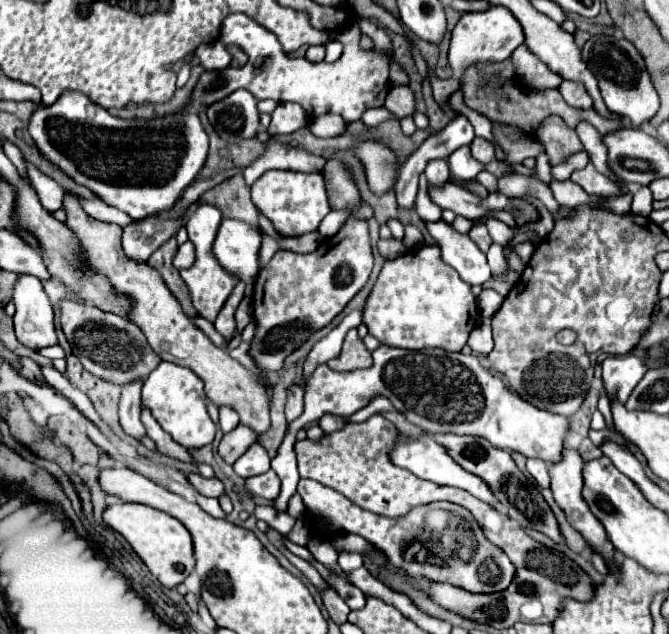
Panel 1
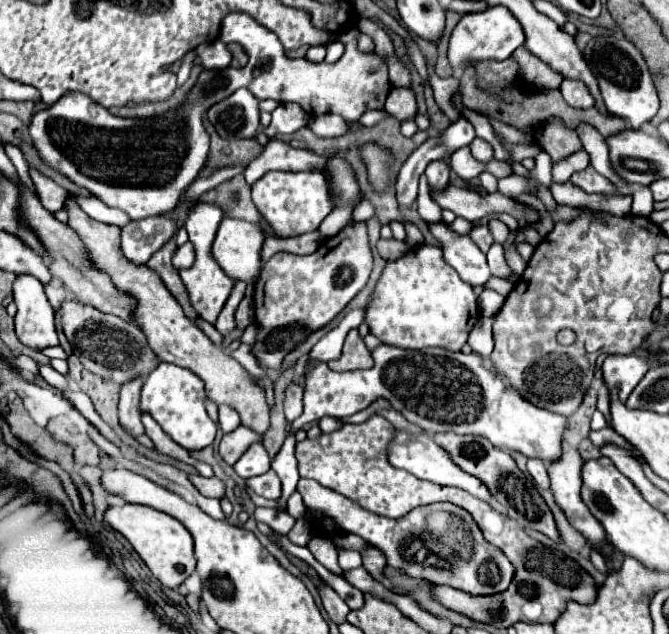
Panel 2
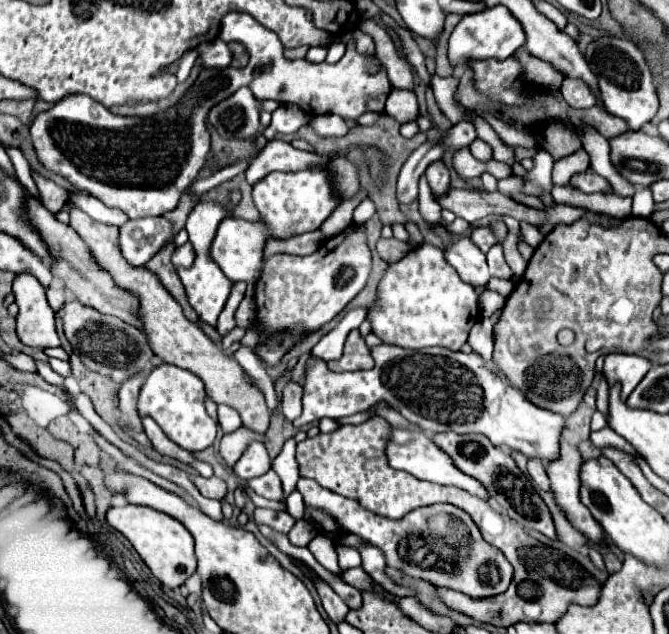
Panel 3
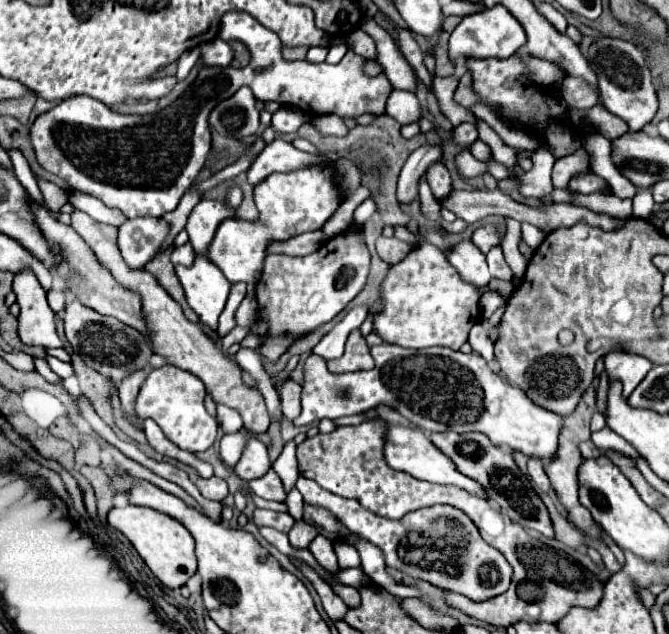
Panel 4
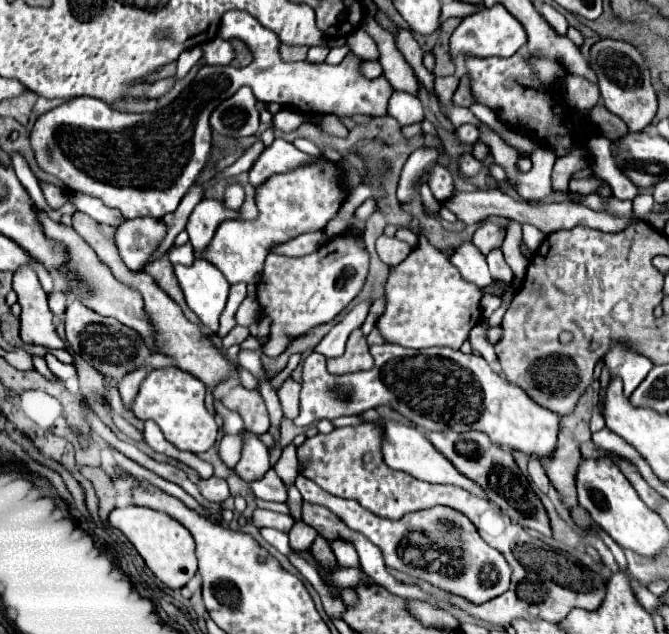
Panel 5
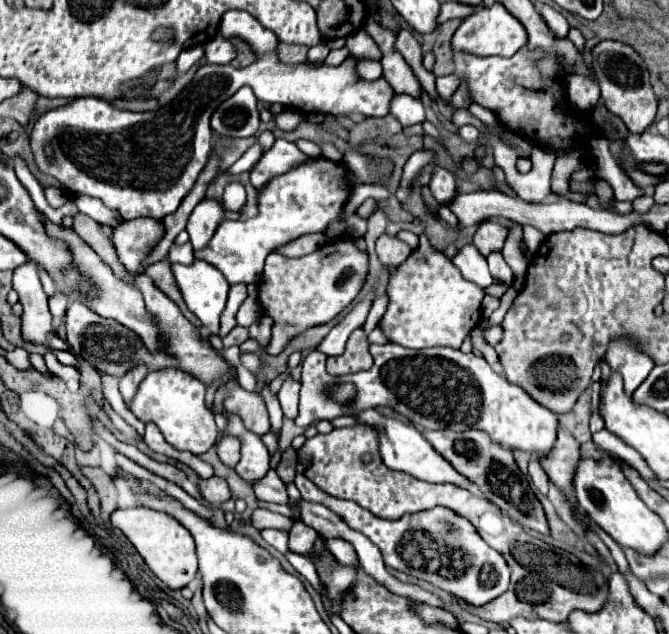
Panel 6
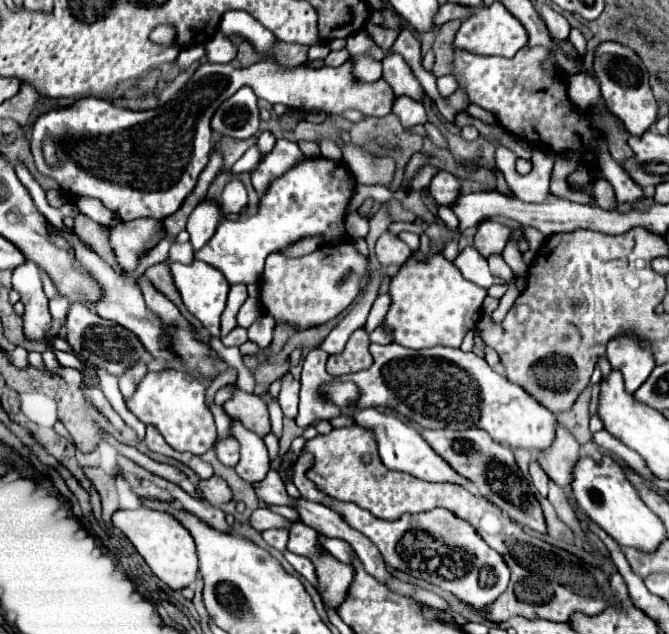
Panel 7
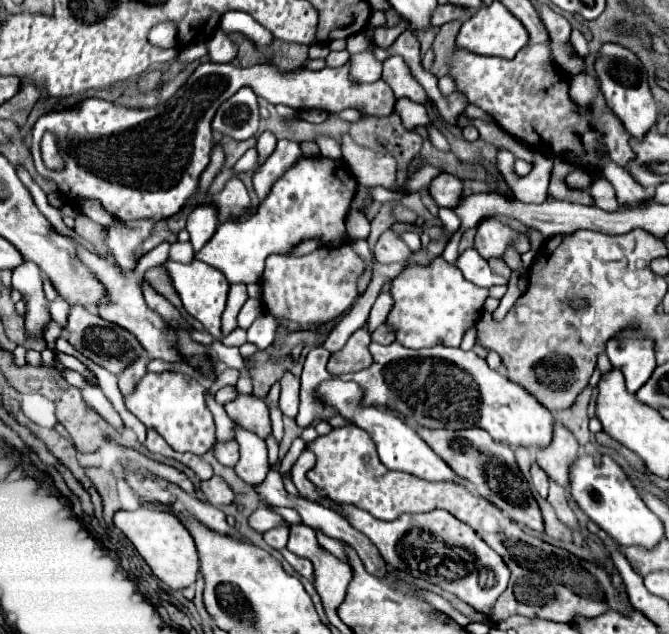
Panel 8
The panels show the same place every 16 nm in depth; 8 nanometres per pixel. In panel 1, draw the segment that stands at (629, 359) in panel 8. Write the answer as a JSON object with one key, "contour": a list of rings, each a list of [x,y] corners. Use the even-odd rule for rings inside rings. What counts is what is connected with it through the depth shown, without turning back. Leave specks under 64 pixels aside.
{"contour":[[[608,356],[602,362],[602,384],[610,400],[626,404],[648,366],[638,356]]]}

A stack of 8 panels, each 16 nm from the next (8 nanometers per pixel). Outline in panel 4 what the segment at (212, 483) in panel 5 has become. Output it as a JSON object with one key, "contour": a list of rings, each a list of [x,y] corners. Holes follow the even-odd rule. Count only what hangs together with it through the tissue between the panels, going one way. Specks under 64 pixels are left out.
{"contour":[[[212,476],[212,478],[196,478],[194,484],[198,486],[198,490],[200,490],[200,494],[202,494],[204,498],[222,502],[222,500],[228,496],[228,486],[226,486],[226,482],[220,480],[220,478],[216,478],[216,476]]]}

